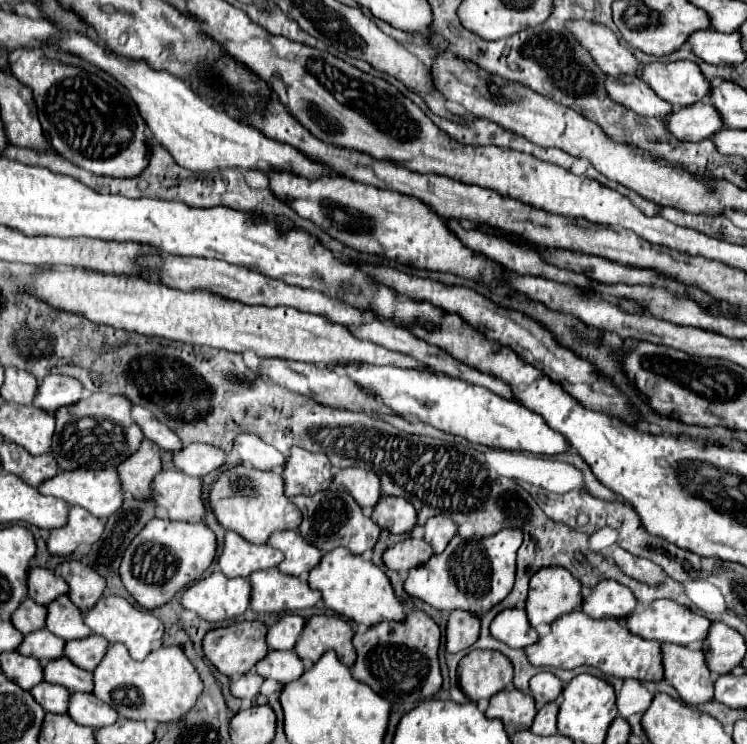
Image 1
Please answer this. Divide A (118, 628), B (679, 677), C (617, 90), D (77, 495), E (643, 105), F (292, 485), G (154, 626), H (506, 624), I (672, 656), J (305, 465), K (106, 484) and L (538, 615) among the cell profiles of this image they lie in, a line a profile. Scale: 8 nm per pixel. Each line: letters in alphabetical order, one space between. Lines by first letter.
A G
B I
C E
D K
F J
H
L

